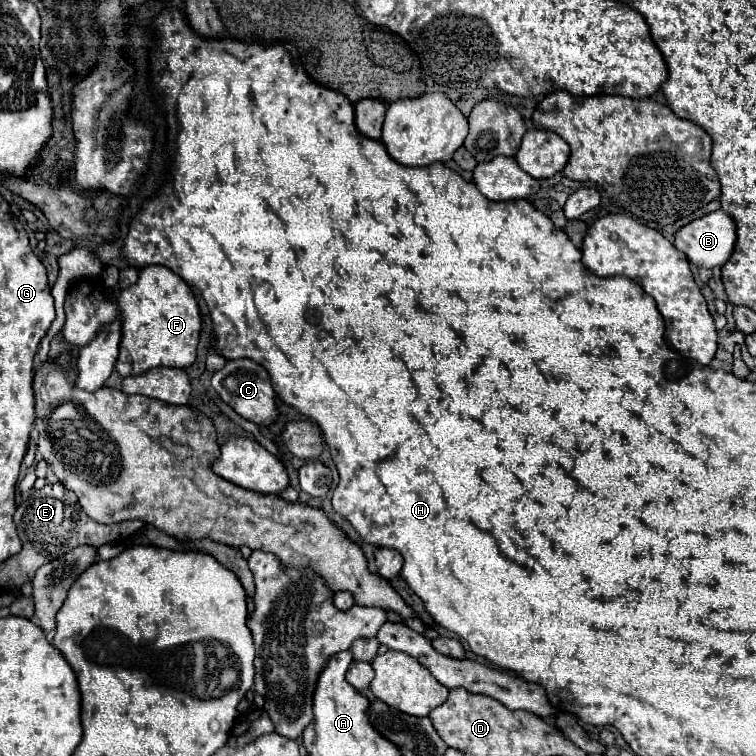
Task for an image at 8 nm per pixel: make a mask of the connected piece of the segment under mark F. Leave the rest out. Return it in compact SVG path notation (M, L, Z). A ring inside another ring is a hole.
M163 265L143 267L137 283L121 291L119 307L123 333L115 369L121 377L141 375L153 367L185 369L193 365L197 357L201 317L193 291L177 273Z

